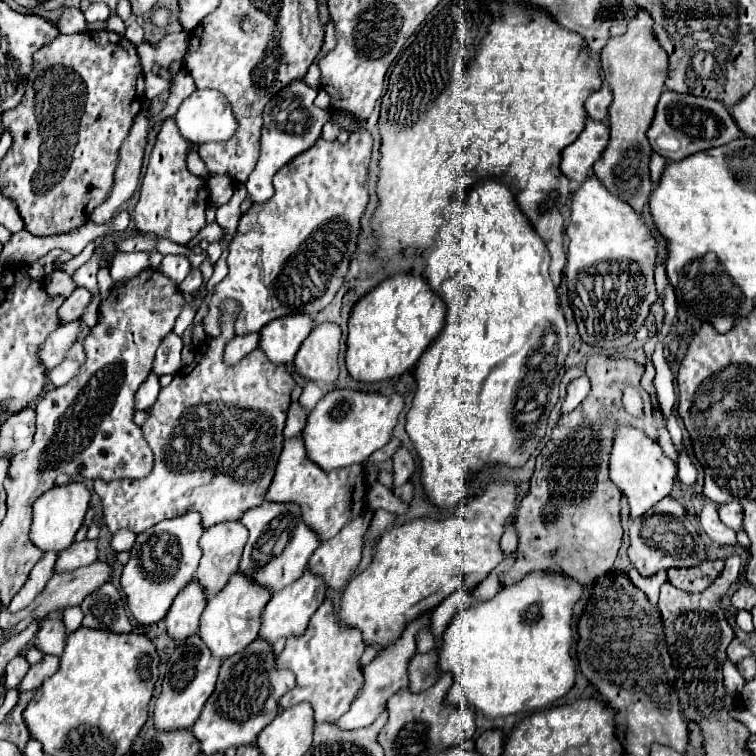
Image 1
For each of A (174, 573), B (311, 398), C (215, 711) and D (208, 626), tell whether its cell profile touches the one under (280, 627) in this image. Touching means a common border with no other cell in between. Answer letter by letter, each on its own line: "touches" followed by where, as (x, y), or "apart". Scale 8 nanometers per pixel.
A: apart
B: apart
C: touches (265, 640)
D: touches (260, 615)

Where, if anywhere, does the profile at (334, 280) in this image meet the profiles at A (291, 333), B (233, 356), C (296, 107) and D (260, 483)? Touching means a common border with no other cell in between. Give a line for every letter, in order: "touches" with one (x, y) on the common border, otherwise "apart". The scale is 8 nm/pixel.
A: touches (283, 316)
B: touches (247, 334)
C: touches (282, 167)
D: touches (219, 317)

